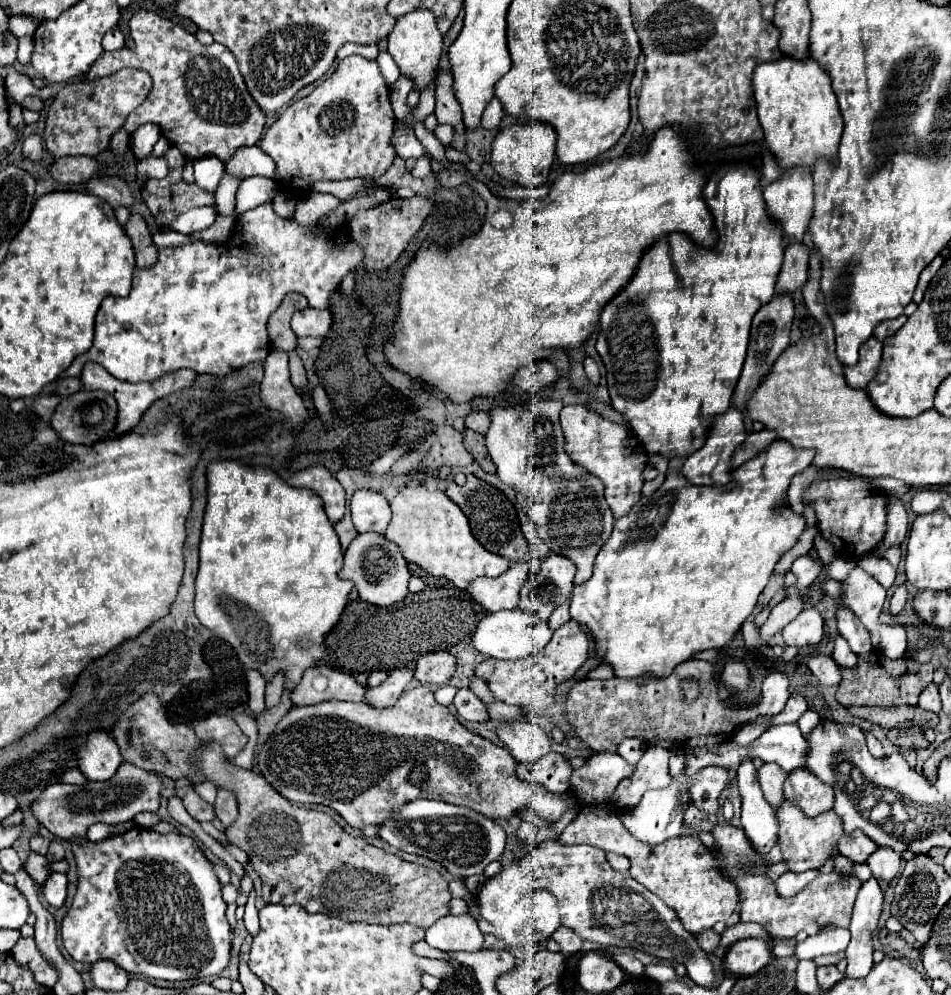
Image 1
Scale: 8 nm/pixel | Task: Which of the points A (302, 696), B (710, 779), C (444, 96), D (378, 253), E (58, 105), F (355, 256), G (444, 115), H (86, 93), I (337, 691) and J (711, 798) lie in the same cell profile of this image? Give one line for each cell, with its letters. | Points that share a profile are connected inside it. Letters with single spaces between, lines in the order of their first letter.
A I
B J
C G
D
E H
F

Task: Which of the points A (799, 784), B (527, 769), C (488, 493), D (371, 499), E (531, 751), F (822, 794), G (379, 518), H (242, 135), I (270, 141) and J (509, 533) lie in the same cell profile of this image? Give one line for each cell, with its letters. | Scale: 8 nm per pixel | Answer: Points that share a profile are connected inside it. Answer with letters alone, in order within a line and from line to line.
A F
B
C J
D G
E
H
I

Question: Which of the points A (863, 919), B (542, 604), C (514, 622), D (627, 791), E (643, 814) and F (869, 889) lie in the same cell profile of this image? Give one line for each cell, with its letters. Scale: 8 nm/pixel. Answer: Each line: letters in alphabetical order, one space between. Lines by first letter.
A F
B
C
D
E

